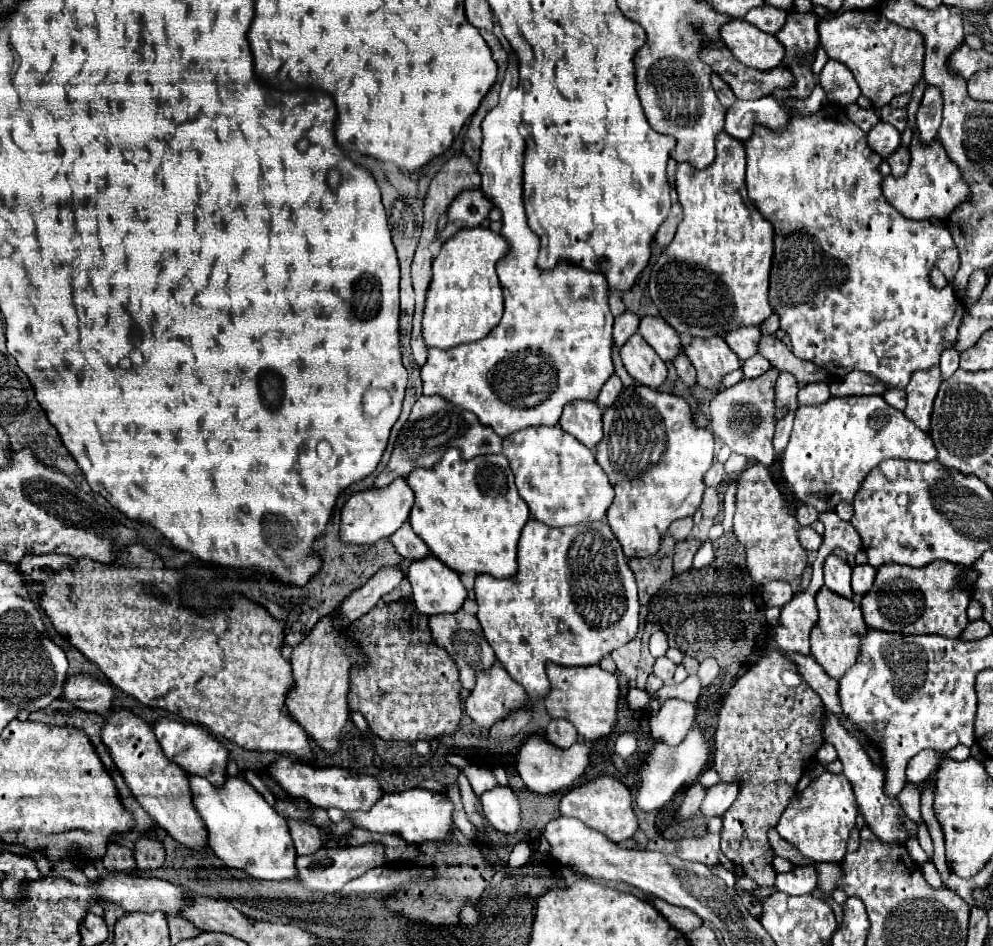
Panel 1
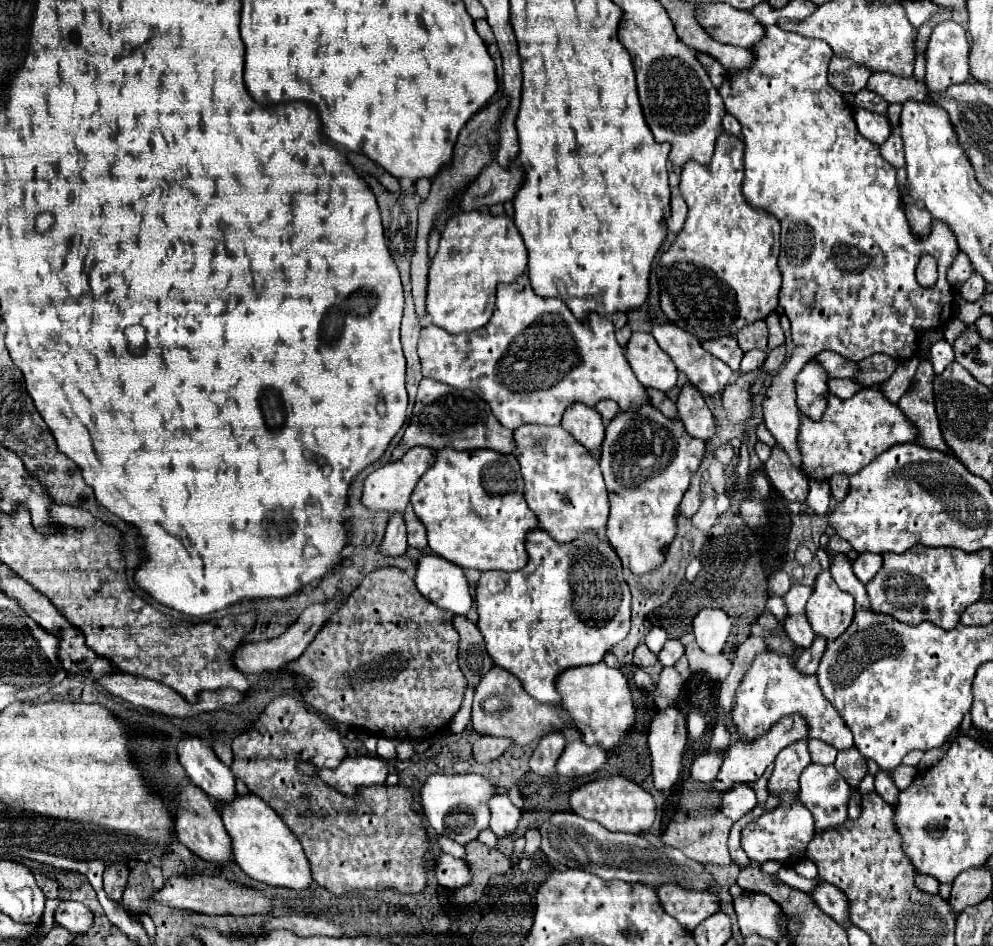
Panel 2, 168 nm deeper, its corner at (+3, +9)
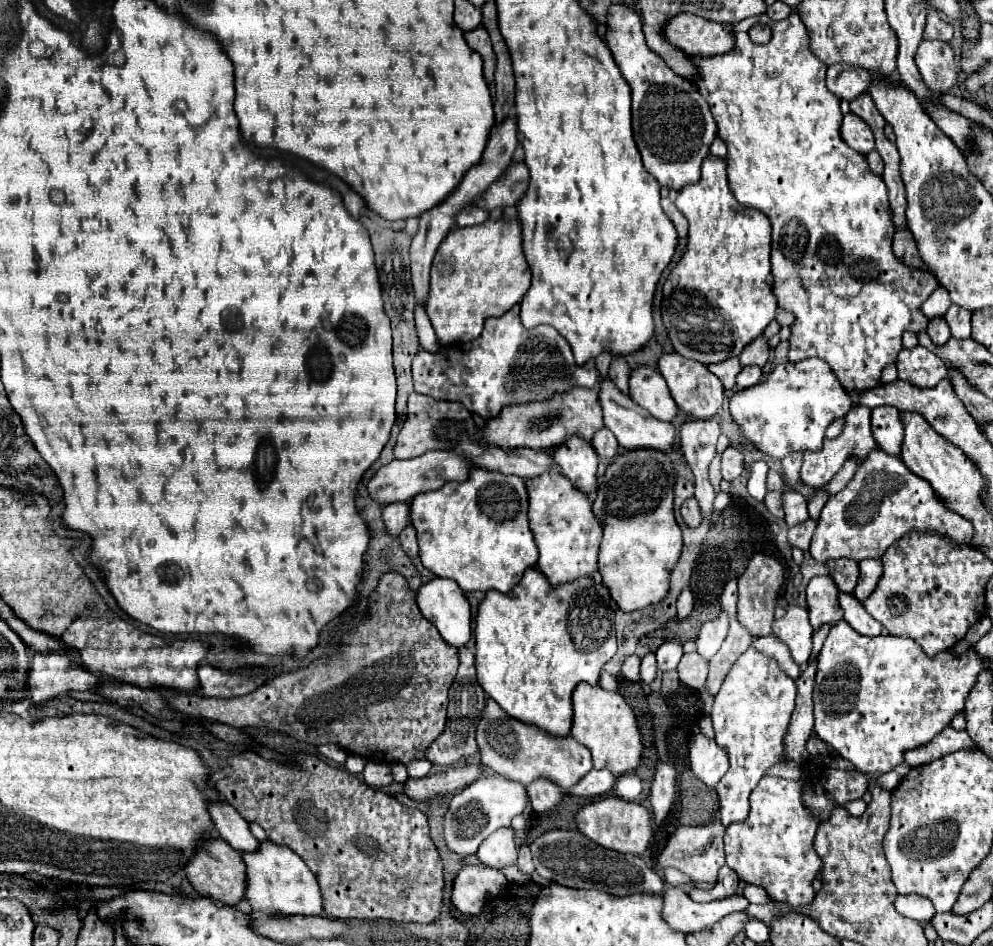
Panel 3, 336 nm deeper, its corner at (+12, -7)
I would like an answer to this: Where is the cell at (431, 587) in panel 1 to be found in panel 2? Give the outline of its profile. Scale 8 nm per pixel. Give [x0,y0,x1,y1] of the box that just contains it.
[415,554,473,614]

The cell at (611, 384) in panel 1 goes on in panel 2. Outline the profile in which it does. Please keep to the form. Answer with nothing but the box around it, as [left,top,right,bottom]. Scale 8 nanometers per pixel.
[597,400,619,424]

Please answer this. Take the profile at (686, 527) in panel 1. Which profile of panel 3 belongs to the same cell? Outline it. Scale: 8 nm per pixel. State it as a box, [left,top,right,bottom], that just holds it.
[680,498,702,528]

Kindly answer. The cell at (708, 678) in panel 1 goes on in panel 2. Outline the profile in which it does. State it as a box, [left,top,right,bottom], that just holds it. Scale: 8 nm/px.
[693,608,731,656]

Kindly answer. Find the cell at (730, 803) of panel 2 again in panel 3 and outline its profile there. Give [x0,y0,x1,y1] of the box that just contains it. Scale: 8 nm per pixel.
[710,648,795,826]

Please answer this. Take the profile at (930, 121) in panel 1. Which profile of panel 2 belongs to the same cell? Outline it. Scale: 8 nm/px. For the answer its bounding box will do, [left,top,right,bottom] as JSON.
[925,20,971,104]

